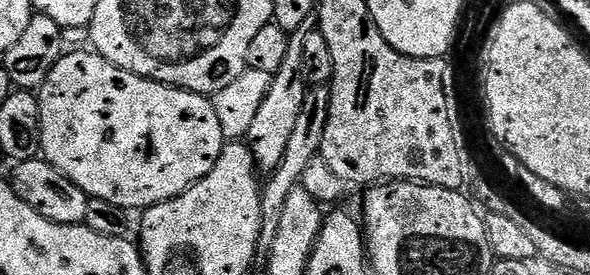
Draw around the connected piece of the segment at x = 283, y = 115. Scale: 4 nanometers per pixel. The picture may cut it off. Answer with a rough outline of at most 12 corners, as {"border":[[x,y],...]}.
{"border":[[302,35],[250,122],[246,143],[261,173],[282,162],[304,95]]}

